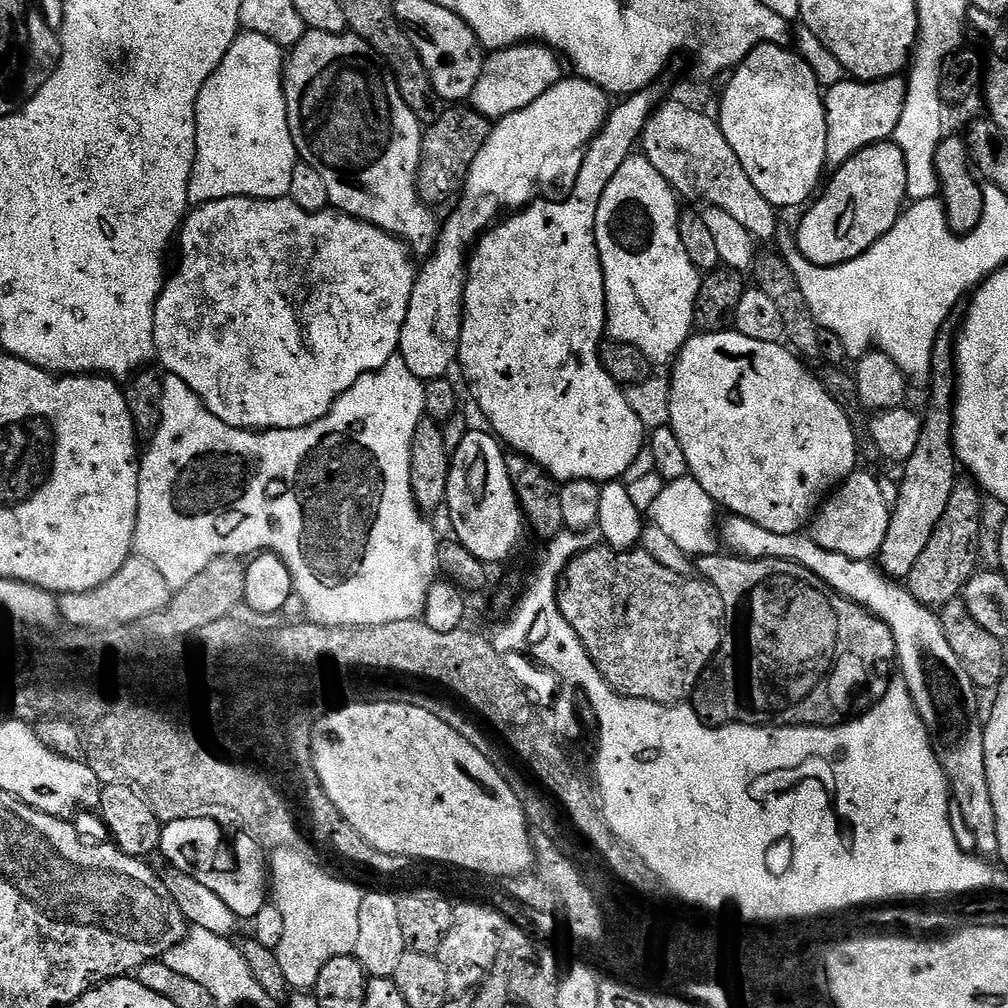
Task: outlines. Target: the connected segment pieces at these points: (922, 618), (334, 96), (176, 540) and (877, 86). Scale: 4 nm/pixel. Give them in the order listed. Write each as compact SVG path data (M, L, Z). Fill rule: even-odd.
M731 514L725 515L725 520L723 517L722 523L718 528L718 536L722 541L723 547L724 544L729 553L735 554L745 560L789 560L795 564L801 564L806 566L810 571L814 573L818 578L822 578L828 583L828 586L838 594L842 594L848 600L852 600L856 604L861 604L864 609L868 612L872 612L879 620L886 622L886 626L890 626L890 630L894 634L894 642L896 643L896 658L898 661L898 672L899 675L906 682L906 686L910 690L910 694L914 698L914 706L918 710L918 714L922 718L922 722L926 726L926 730L930 734L932 739L932 749L934 754L938 758L938 762L942 766L942 770L948 776L948 786L951 792L951 795L954 797L955 803L958 805L958 812L964 815L964 824L966 827L972 831L972 836L976 839L976 848L977 853L983 854L985 857L992 858L999 853L1000 846L998 844L998 838L996 837L996 819L994 818L994 806L990 802L990 786L986 782L986 746L984 745L984 726L985 721L982 719L982 712L980 716L980 700L976 695L978 695L978 689L976 683L970 678L970 674L966 674L966 670L962 666L962 662L958 662L958 654L954 654L954 649L950 647L950 642L946 642L946 634L942 630L942 622L940 621L939 615L933 609L930 609L925 606L922 602L918 602L918 598L914 598L914 594L910 594L907 590L907 587L903 583L897 582L892 579L890 576L885 576L883 571L872 560L851 560L846 558L846 554L836 554L830 550L822 550L822 546L818 546L818 542L812 540L811 535L808 534L797 534L795 536L787 536L786 534L774 534L770 530L762 530L762 526L758 526L754 522L750 522L746 518L741 516L734 516Z
M322 30L305 31L301 40L287 53L284 61L283 82L286 114L288 115L290 134L294 138L296 155L303 163L314 166L314 170L318 170L318 175L320 175L322 182L326 185L329 205L335 211L344 212L346 215L358 218L362 222L373 224L376 228L389 232L391 236L399 236L417 257L427 257L432 249L436 247L438 220L432 217L433 209L420 201L420 195L416 189L416 171L420 168L420 147L424 141L422 125L419 118L410 110L410 106L406 106L402 94L398 94L398 86L395 80L378 63L377 57L370 51L368 43L360 36L353 36L344 32L330 34Z
M398 354L386 362L377 372L366 374L350 386L338 399L332 403L330 411L318 422L301 428L282 430L270 428L267 430L249 430L235 428L222 422L182 382L182 378L165 375L162 386L162 418L158 430L151 437L152 445L148 453L143 453L140 460L140 481L138 482L138 518L136 519L136 539L134 548L166 578L169 588L175 590L186 586L190 578L202 574L206 566L210 566L213 556L238 556L251 558L261 550L272 552L284 559L284 565L292 575L294 593L286 600L282 613L284 616L304 616L313 624L326 626L382 626L390 622L406 622L418 620L423 617L426 606L426 594L430 594L430 586L438 579L436 549L438 535L427 524L425 513L416 505L416 499L410 486L410 450L414 430L420 420L425 419L424 386L425 381L420 380L406 366L406 362Z
M903 75L891 76L885 80L862 81L844 78L841 84L823 93L826 110L826 154L827 167L840 168L854 154L872 144L891 141L896 134L898 118L906 106L907 79Z

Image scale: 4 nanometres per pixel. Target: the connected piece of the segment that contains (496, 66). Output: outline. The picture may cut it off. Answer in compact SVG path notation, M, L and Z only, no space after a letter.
M539 42L497 48L485 59L482 72L474 82L471 107L492 122L500 120L506 114L514 114L514 110L522 110L542 98L550 86L561 80L560 63L562 64L561 57L548 45Z

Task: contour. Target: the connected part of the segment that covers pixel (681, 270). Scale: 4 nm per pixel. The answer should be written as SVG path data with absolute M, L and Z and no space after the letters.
M633 154L626 162L622 162L622 166L618 166L618 174L614 174L614 178L610 178L610 186L606 186L606 190L598 202L598 214L596 215L596 245L602 262L604 285L606 286L607 339L630 342L630 346L638 346L638 350L642 350L642 354L646 354L646 358L653 366L671 365L675 361L676 355L684 349L684 344L688 341L689 336L693 335L694 310L702 279L702 273L694 266L694 262L690 262L690 257L687 256L686 250L682 246L682 238L678 234L682 208L681 205L676 205L676 200L678 201L677 193L673 192L671 186L666 182L666 178L662 178L662 174L658 174L654 170L654 166L650 166L650 162L643 154Z

